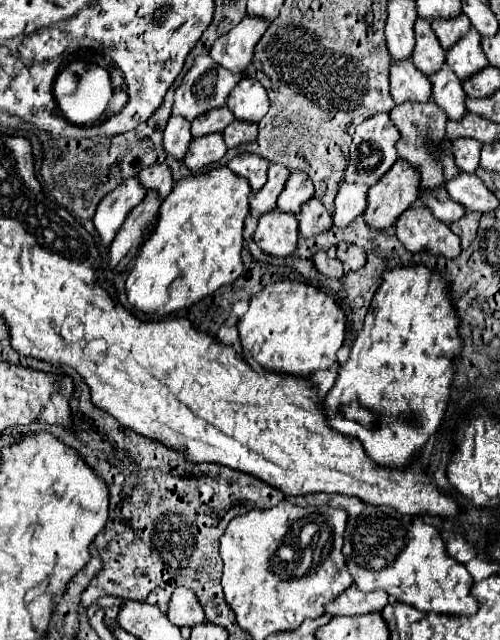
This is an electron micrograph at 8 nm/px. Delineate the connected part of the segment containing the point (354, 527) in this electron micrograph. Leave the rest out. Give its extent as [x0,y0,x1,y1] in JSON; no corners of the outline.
[343,505,477,615]

